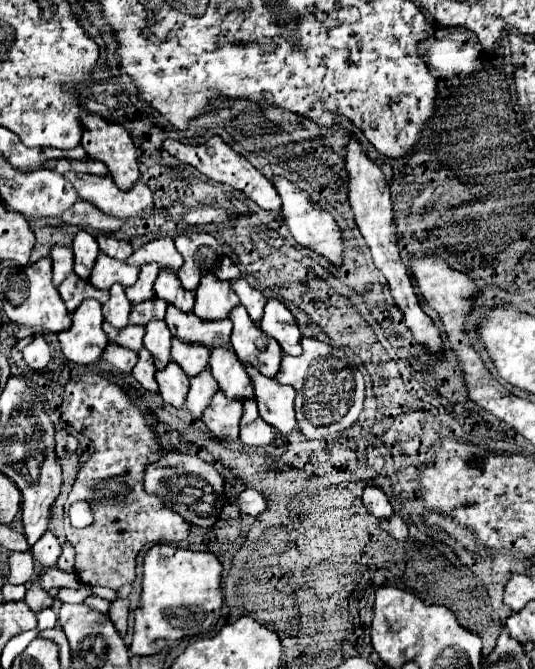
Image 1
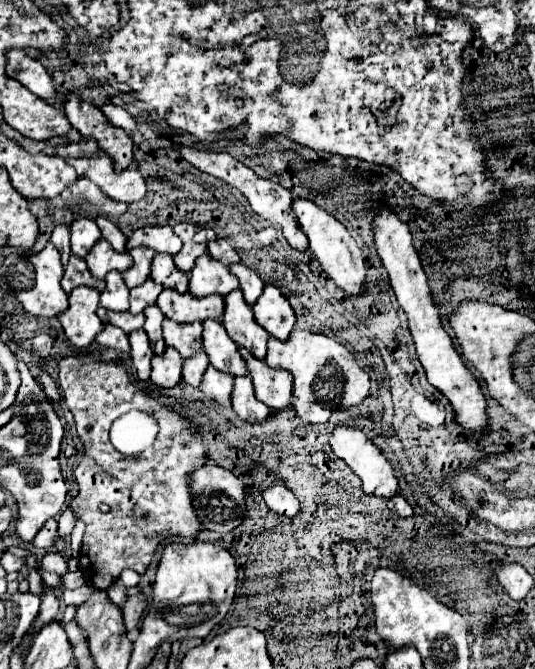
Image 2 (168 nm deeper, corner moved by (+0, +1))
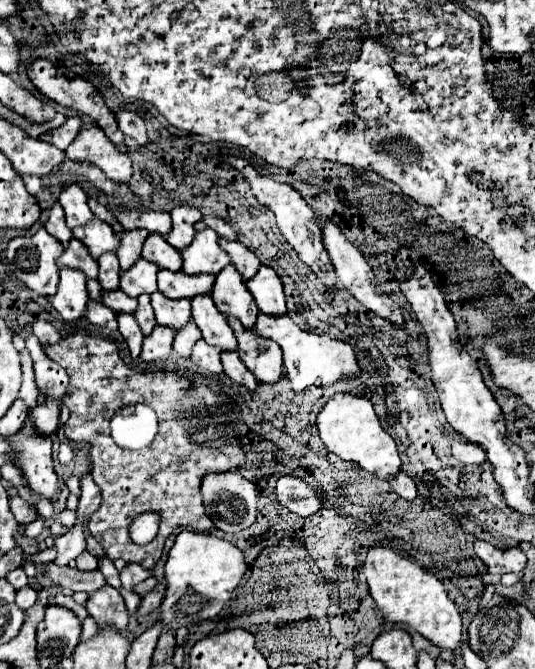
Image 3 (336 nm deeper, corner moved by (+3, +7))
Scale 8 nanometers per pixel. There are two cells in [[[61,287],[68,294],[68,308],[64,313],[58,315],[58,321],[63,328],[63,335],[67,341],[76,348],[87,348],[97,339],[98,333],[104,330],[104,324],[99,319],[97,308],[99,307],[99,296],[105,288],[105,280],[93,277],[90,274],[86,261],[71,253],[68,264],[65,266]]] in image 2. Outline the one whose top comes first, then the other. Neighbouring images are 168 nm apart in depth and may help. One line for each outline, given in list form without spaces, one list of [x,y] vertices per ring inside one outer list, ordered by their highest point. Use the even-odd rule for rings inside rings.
[[[71,253],[68,264],[65,266],[61,287],[65,293],[70,294],[76,287],[90,286],[102,292],[105,288],[105,280],[93,277],[90,274],[86,261]]]
[[[76,287],[68,294],[68,308],[57,316],[63,335],[76,348],[86,349],[104,330],[104,324],[96,314],[99,296],[100,291],[94,287]]]

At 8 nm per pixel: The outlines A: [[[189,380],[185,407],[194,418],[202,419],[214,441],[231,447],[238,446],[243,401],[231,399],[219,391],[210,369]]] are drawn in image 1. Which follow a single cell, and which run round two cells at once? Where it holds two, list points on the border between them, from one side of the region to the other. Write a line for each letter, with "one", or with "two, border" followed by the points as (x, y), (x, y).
A: two, border (218, 390), (203, 410), (202, 418)

